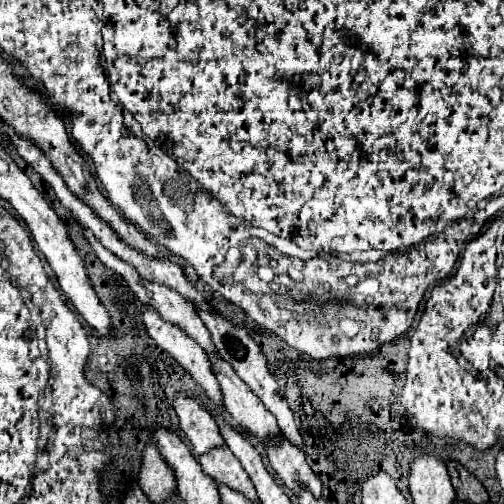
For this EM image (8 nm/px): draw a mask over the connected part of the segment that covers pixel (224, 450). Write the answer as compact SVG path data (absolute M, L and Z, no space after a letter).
M228 446L212 448L210 452L202 454L198 462L200 462L202 470L208 476L212 476L216 482L226 484L226 486L230 486L230 488L234 488L238 492L246 492L246 496L250 496L250 500L258 500L248 474L244 472L242 464L230 452Z

